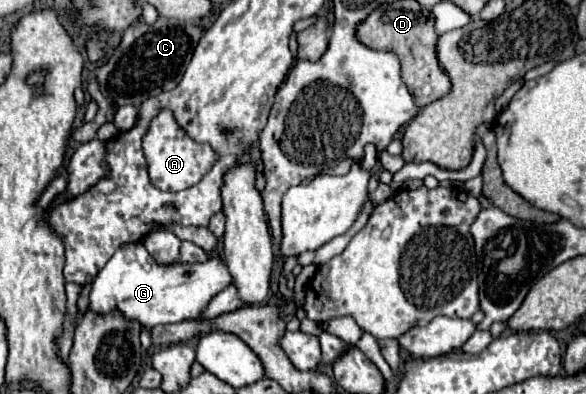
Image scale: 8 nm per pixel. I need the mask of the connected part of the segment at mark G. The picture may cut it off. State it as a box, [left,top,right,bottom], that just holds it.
[90,242,230,328]

